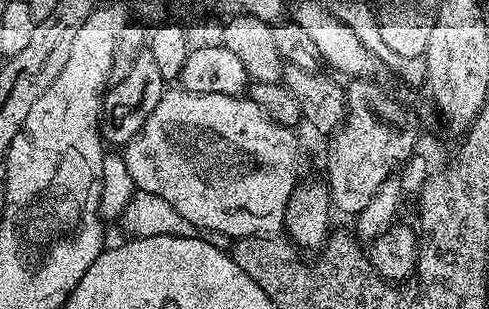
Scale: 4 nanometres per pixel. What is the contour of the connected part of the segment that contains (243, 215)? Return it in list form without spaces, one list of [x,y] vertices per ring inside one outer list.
[[[182,88],[164,89],[161,100],[157,100],[157,108],[149,112],[141,132],[133,141],[127,143],[122,151],[125,164],[129,168],[129,176],[133,176],[136,187],[144,194],[161,196],[161,200],[169,200],[177,212],[185,220],[189,220],[200,231],[212,230],[215,234],[228,234],[231,240],[237,238],[257,238],[260,236],[275,236],[283,230],[283,217],[291,199],[299,175],[299,142],[295,139],[296,131],[289,126],[277,124],[249,96],[225,96],[224,94],[194,94]]]

